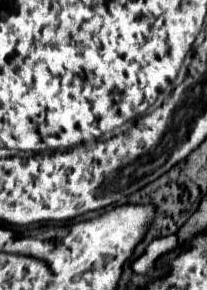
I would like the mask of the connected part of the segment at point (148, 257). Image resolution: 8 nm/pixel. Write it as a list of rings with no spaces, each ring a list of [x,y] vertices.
[[[175,235],[153,239],[153,241],[147,245],[145,253],[131,263],[133,273],[147,273],[149,269],[153,269],[153,265],[159,261],[159,257],[165,255],[165,247],[167,247],[167,249],[175,249],[175,245],[177,245],[177,237],[175,237]]]

